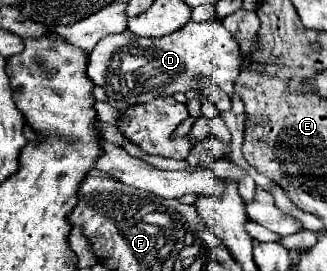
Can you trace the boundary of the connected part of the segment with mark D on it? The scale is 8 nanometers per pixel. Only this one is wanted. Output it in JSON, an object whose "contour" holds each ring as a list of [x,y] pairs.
{"contour":[[[189,20],[175,34],[163,38],[135,38],[129,30],[105,36],[89,54],[87,76],[105,90],[109,100],[131,106],[151,102],[157,96],[173,96],[175,92],[205,90],[213,84],[231,96],[239,74],[239,58],[239,44],[223,28],[221,20]]]}

